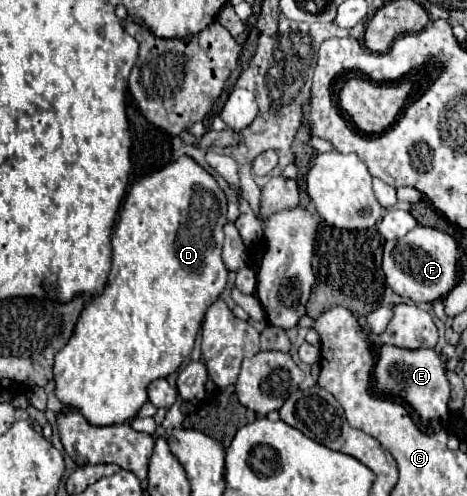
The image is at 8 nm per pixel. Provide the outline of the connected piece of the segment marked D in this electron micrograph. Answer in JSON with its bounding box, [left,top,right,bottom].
[54,157,228,427]

